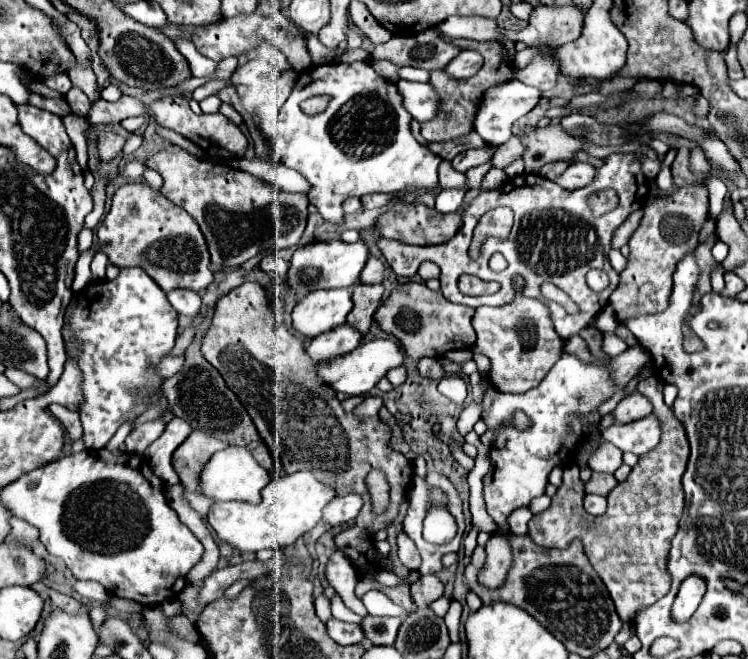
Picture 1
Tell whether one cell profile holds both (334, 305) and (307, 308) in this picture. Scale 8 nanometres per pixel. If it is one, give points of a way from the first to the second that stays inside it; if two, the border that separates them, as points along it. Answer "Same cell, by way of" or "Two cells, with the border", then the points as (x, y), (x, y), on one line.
Same cell, by way of (328, 311)

